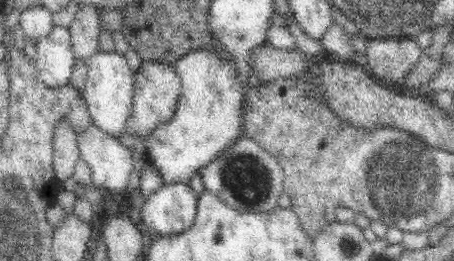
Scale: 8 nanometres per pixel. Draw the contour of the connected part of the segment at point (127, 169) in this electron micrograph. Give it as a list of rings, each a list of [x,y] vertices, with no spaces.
[[[92,122],[75,135],[80,158],[91,169],[93,186],[104,185],[111,192],[126,189],[133,164],[130,150]]]

